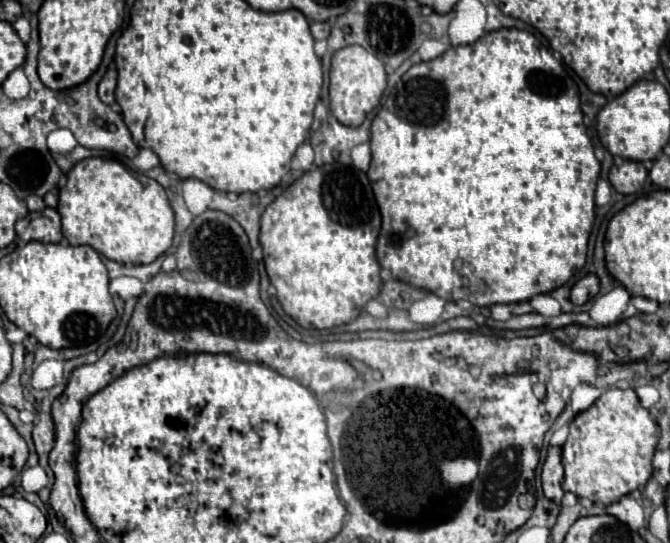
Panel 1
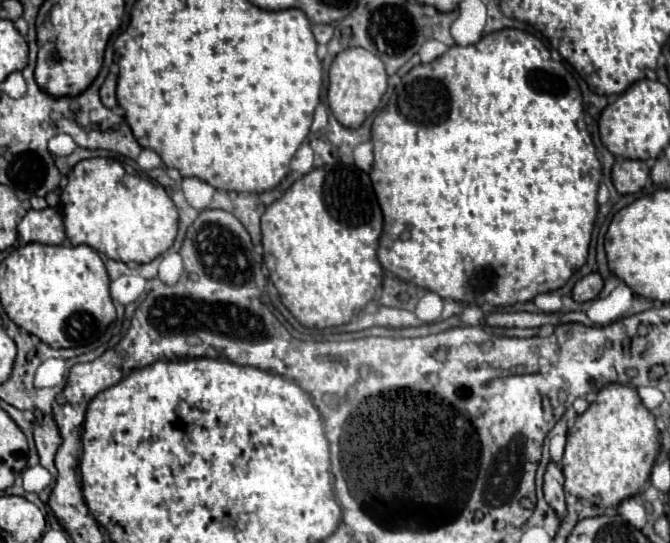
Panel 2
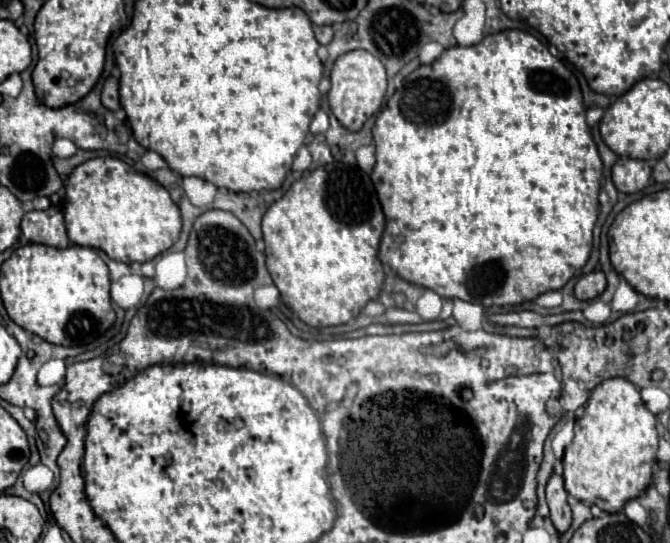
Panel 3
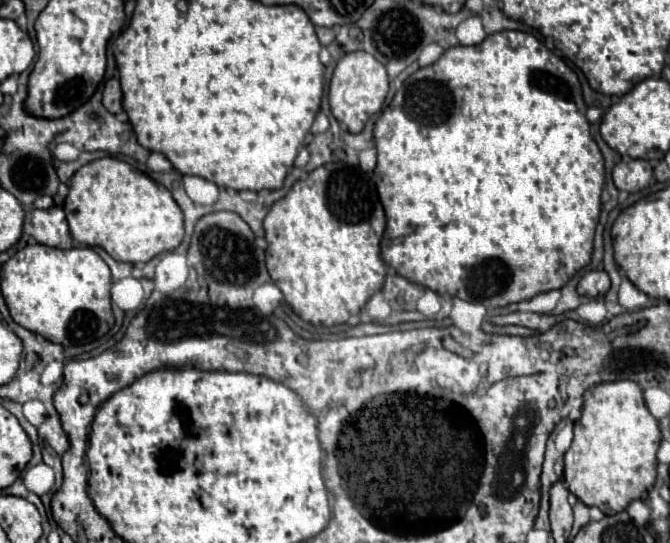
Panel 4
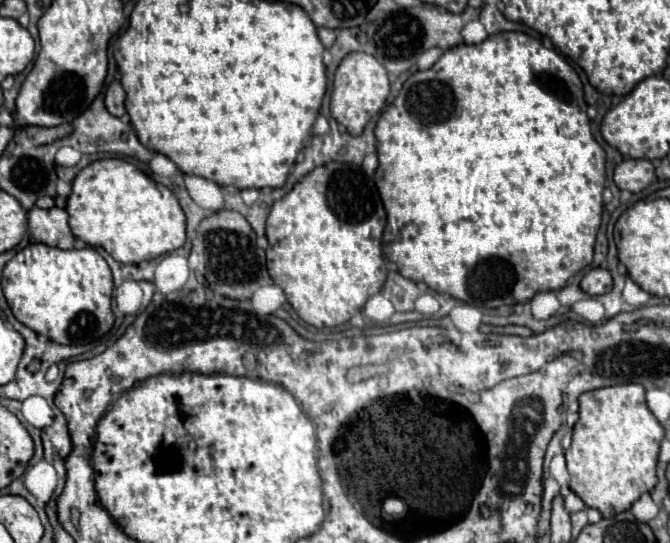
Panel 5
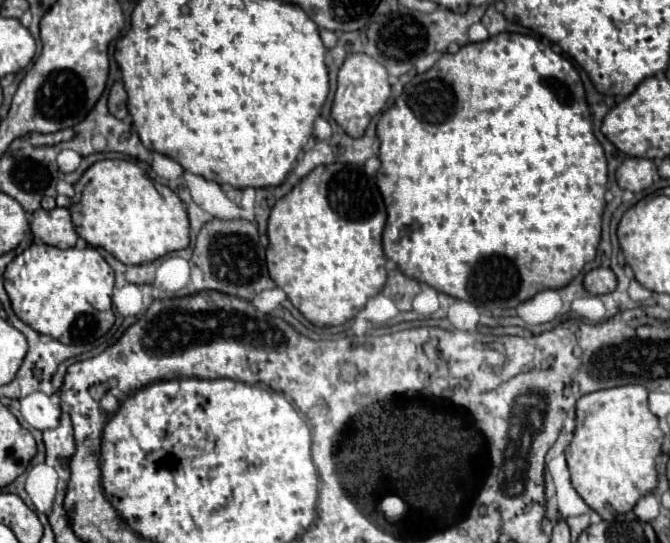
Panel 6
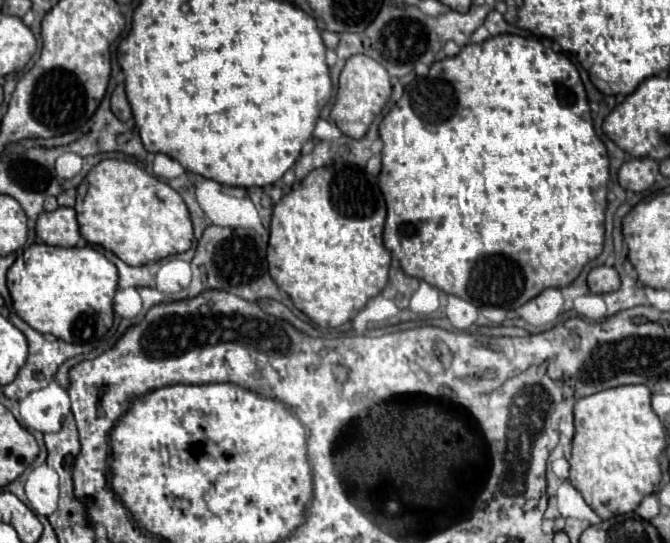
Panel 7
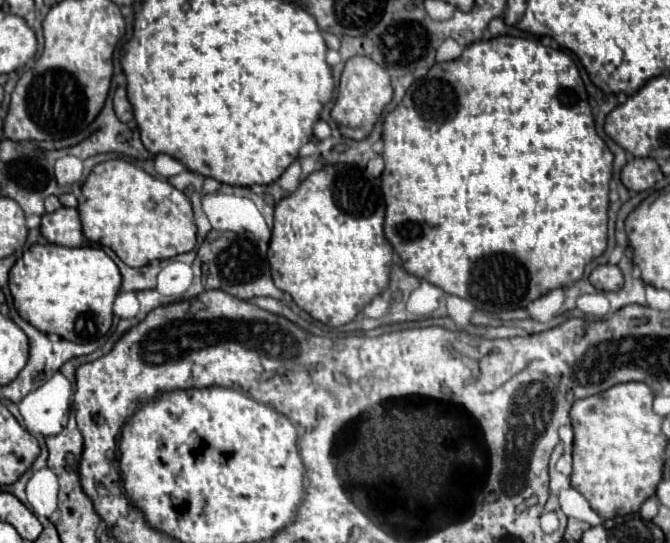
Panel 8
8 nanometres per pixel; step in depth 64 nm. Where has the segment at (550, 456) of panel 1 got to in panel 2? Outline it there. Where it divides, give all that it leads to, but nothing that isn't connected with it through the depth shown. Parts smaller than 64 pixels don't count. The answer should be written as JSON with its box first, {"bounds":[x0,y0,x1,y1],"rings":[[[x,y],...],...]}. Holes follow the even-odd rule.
{"bounds":[544,460,566,518],"rings":[[[550,460],[548,468],[546,468],[546,474],[544,474],[544,498],[546,502],[558,512],[558,516],[562,518],[564,512],[566,512],[566,504],[564,504],[564,474],[560,470],[560,466]]]}

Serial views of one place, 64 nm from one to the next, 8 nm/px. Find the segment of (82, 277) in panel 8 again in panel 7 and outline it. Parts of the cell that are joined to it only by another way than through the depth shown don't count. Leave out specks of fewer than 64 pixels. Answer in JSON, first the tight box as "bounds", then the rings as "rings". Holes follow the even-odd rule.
{"bounds":[6,244,118,344],"rings":[[[32,244],[16,258],[6,282],[16,314],[42,334],[52,334],[70,344],[94,344],[112,328],[112,298],[118,272],[116,266],[92,246],[58,248]]]}

